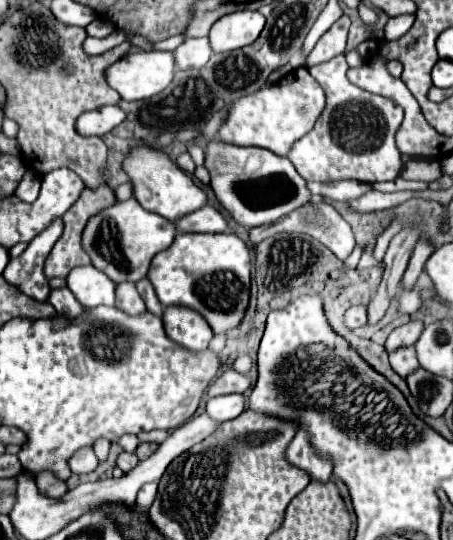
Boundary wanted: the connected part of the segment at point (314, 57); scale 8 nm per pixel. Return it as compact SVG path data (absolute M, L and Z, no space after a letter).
M342 16L342 18L318 40L308 55L305 66L310 68L316 64L328 61L334 56L344 54L346 51L348 28L350 28L350 18L348 18L348 16Z

